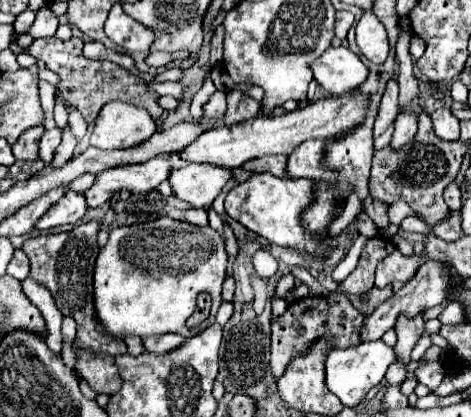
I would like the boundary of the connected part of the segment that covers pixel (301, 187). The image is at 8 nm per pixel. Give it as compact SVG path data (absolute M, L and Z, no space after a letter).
M253 174L227 194L225 210L233 220L241 222L247 230L263 236L271 244L297 248L315 258L321 258L325 250L325 238L307 236L307 232L303 232L303 226L299 224L299 216L303 208L307 208L307 204L313 200L313 190L315 190L313 180L305 180L305 178L291 180L271 174Z

